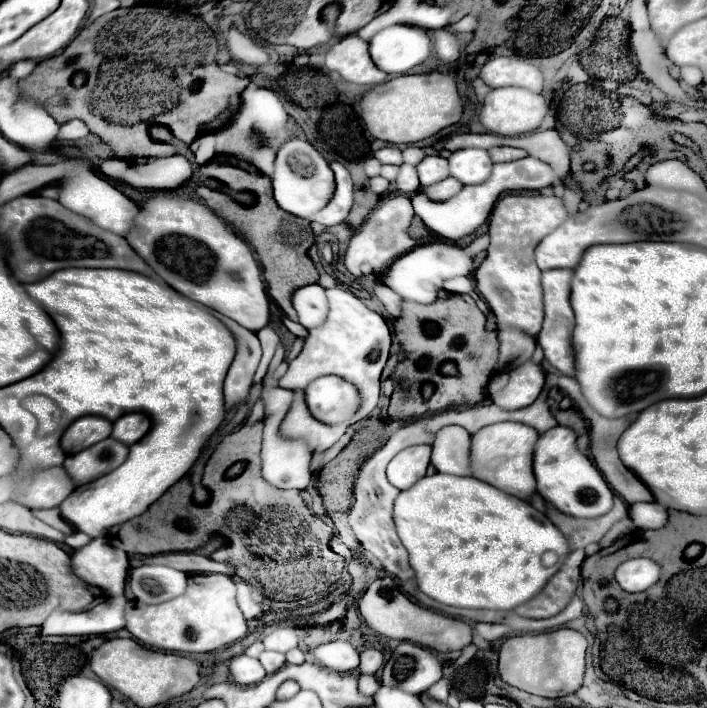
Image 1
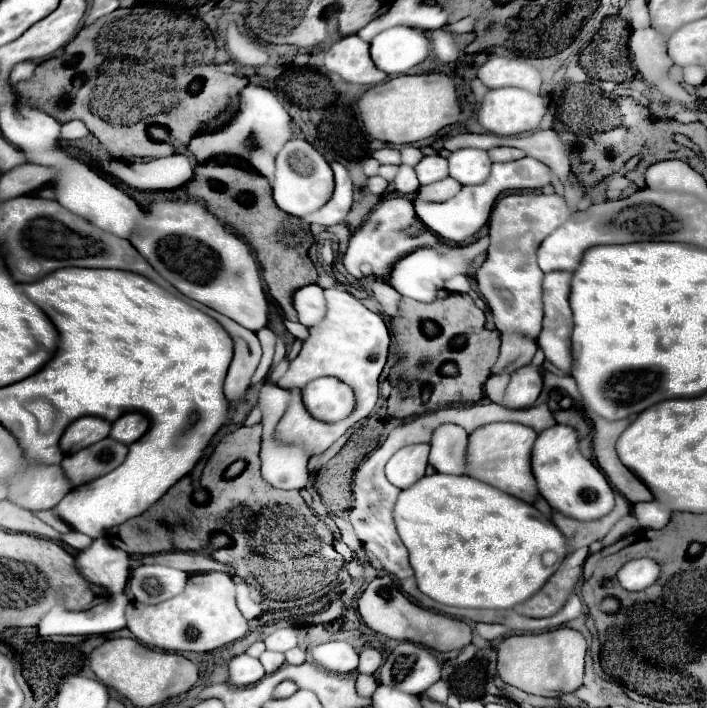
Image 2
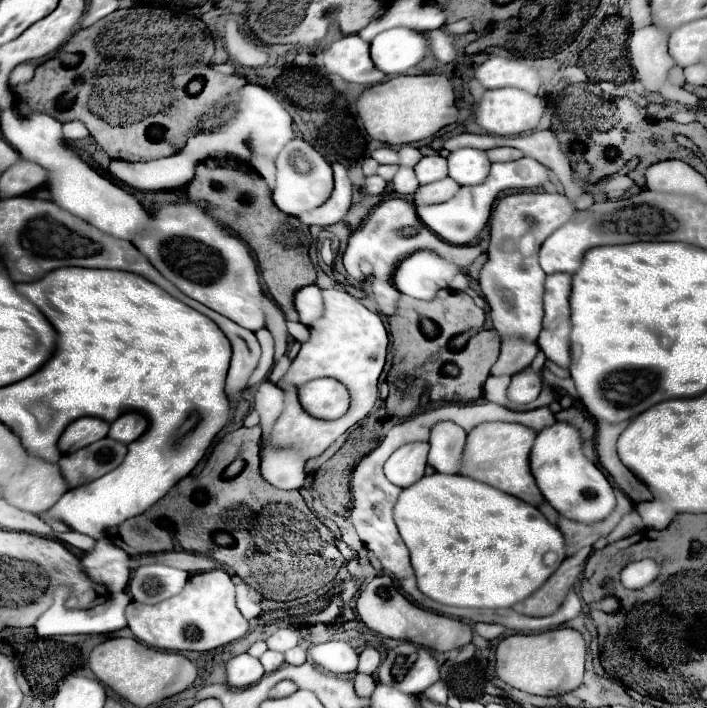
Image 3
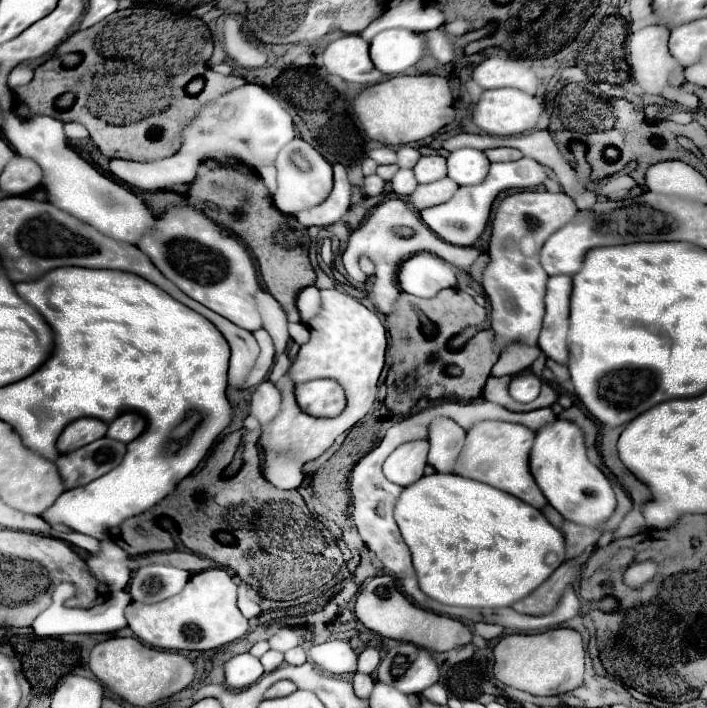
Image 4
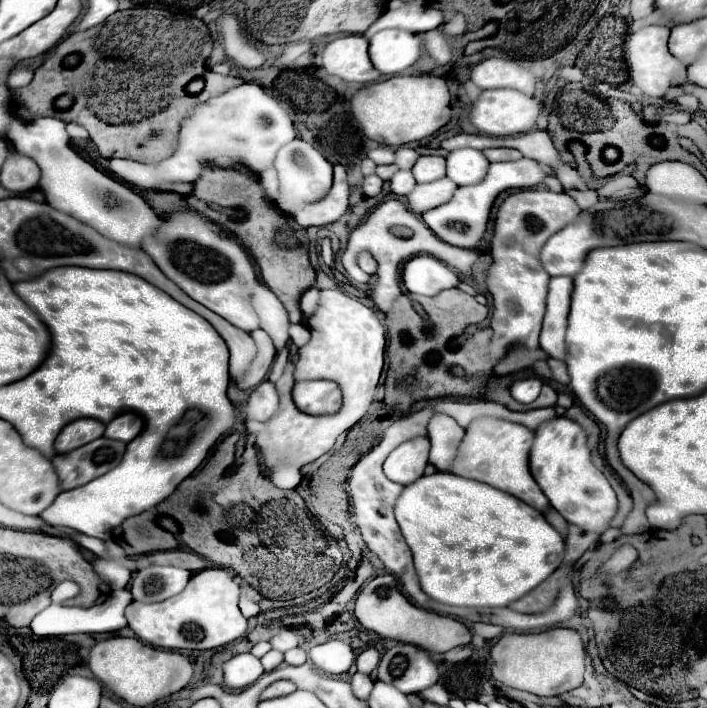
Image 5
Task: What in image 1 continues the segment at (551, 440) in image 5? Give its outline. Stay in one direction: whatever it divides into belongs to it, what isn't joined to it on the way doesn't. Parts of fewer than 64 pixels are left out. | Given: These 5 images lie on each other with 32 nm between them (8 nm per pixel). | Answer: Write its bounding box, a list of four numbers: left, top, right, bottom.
[534,426,614,518]

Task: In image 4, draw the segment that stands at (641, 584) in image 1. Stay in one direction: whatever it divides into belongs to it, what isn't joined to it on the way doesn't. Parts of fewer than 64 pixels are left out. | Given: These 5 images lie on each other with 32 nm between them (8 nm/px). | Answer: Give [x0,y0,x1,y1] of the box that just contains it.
[622,560,658,588]

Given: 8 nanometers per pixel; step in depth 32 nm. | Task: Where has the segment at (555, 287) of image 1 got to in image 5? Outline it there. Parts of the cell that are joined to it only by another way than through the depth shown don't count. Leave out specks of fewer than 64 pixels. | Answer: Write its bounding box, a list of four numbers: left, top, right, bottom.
[540,276,572,360]

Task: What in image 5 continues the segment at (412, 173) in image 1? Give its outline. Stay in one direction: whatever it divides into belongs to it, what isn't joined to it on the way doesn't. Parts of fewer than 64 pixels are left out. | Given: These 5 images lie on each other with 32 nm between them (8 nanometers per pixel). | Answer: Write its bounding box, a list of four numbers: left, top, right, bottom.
[390,170,416,196]

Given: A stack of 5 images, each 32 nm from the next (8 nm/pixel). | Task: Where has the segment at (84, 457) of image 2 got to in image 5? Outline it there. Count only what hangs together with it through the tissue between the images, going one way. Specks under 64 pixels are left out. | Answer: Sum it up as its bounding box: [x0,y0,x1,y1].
[52,438,126,490]

